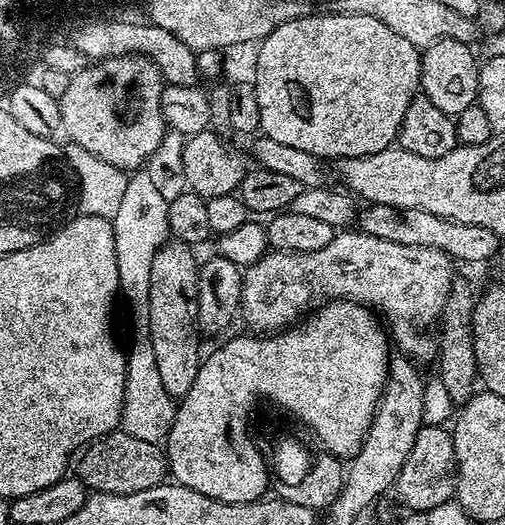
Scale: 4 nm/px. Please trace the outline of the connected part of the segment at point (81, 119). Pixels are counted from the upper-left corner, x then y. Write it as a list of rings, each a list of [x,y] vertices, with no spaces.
[[[145,55],[113,56],[91,62],[70,76],[68,89],[64,89],[60,100],[62,127],[70,134],[69,142],[108,161],[108,165],[116,165],[121,171],[133,173],[139,170],[161,148],[168,130],[162,116],[163,86],[164,80],[157,65]]]

